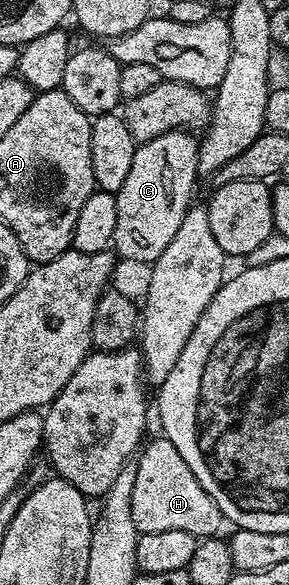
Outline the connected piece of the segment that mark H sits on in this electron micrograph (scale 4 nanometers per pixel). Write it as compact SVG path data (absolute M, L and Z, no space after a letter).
M156 436L149 442L142 447L137 480L133 483L132 516L138 533L176 530L189 532L197 540L218 535L219 525L225 522L223 514L209 492L201 488L197 476L189 472L189 464L181 460L181 452L177 452L169 439L162 436Z

